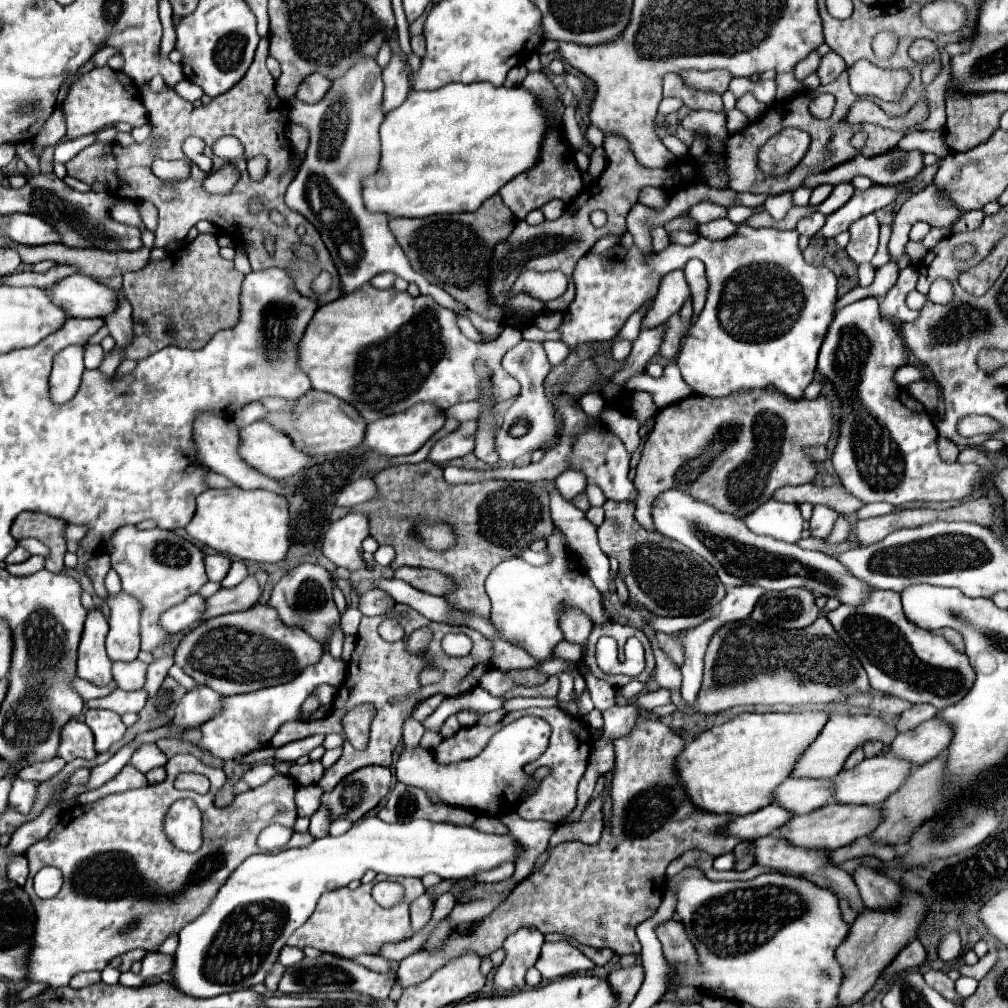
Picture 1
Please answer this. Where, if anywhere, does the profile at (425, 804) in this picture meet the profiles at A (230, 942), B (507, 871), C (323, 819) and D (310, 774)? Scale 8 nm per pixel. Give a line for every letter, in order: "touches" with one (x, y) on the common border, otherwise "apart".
A: touches (422, 818)
B: apart
C: apart
D: apart

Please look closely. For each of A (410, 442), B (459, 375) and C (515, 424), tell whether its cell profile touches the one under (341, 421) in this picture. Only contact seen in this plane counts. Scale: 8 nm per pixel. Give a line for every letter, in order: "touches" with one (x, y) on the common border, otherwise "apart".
A: touches (364, 434)
B: touches (329, 393)
C: apart

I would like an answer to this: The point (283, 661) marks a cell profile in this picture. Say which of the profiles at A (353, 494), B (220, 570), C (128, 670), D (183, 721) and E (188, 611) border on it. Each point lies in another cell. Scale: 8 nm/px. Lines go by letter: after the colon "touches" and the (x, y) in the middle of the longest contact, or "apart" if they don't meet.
A: apart
B: apart
C: apart
D: touches (211, 688)
E: touches (191, 627)

